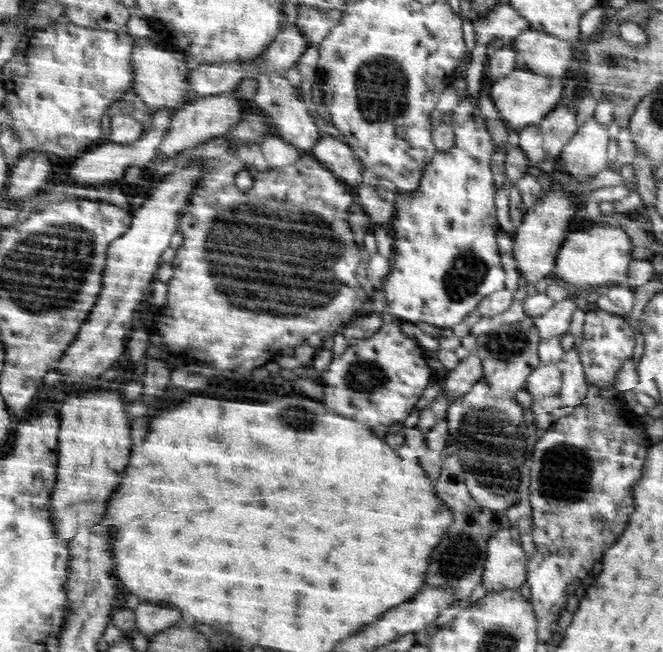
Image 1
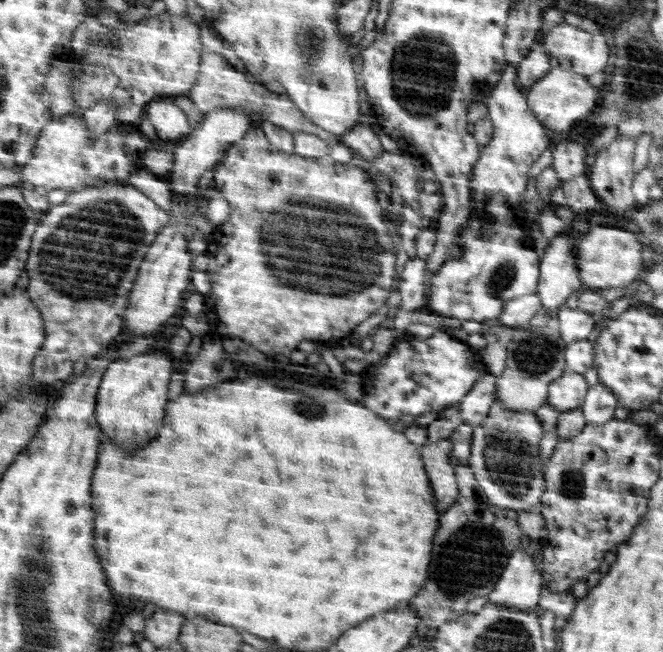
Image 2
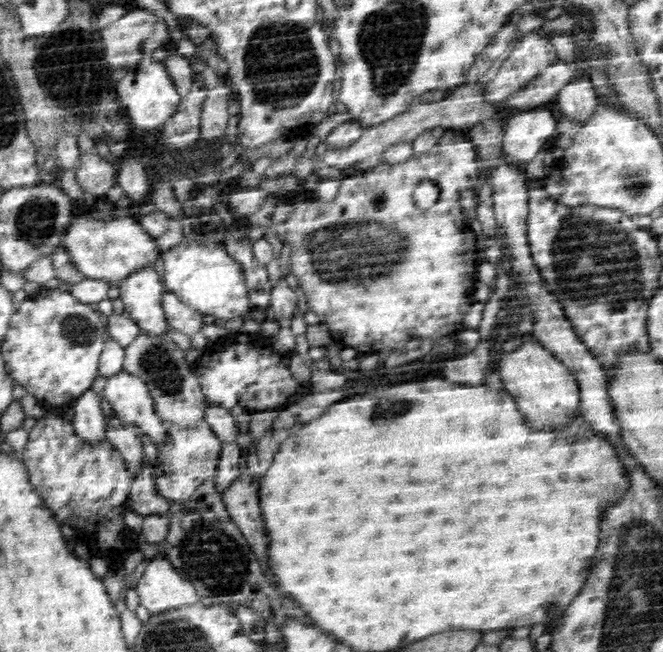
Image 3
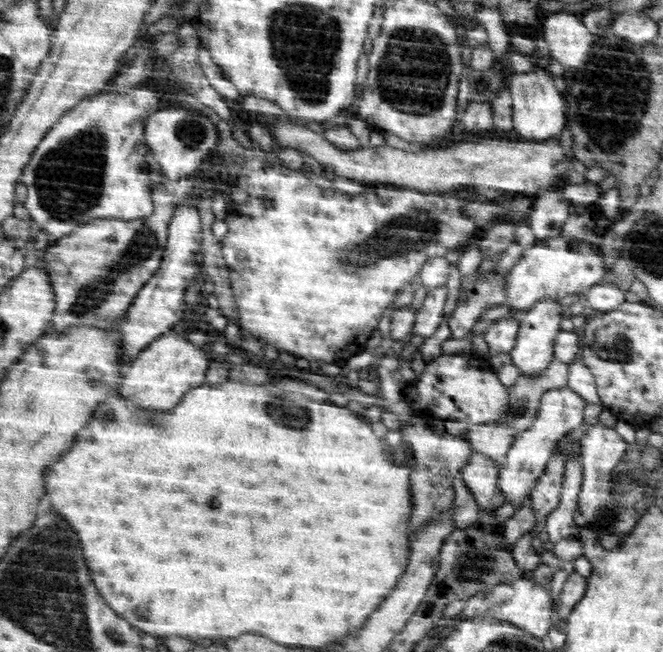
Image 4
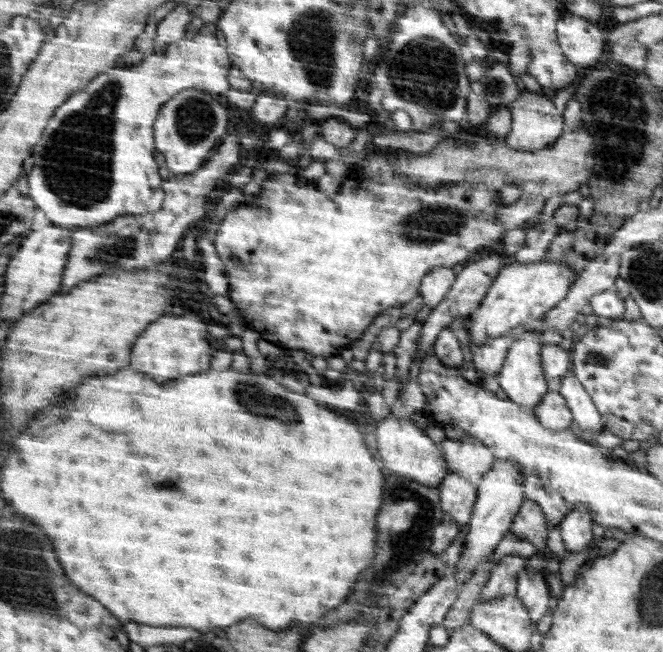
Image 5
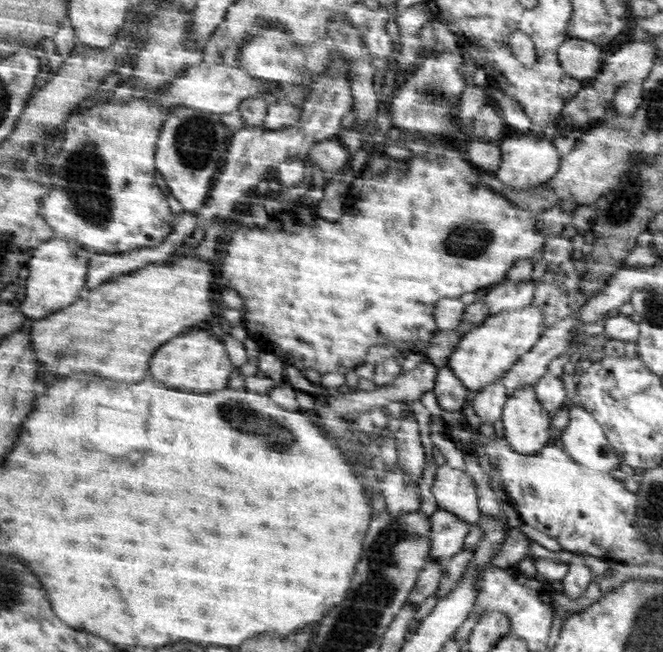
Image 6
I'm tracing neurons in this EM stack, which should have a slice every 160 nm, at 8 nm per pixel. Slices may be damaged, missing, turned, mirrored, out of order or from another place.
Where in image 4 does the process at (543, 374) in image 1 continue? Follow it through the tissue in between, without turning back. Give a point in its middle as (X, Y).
(563, 409)

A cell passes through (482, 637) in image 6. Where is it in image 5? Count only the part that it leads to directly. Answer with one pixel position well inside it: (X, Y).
(502, 582)

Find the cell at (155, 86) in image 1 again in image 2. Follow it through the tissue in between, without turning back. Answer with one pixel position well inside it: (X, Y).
(219, 86)

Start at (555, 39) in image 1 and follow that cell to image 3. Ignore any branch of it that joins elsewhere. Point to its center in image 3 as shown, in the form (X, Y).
(137, 35)

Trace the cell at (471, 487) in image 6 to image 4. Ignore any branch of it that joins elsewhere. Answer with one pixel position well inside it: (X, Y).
(524, 400)

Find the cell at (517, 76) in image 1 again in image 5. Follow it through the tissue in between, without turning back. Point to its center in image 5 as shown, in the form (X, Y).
(535, 121)

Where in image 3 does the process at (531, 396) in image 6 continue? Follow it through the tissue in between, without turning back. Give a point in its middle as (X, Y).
(140, 293)

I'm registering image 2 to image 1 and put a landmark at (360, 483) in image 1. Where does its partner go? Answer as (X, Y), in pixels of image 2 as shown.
(379, 478)

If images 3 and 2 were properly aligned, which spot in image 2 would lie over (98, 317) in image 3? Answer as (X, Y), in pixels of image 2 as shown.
(590, 330)

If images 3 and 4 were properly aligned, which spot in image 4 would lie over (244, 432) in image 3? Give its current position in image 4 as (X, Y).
(447, 438)

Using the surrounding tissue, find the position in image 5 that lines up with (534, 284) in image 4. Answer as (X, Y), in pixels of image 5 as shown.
(532, 287)

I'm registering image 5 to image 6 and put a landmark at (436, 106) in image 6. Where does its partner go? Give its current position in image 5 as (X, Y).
(430, 85)

